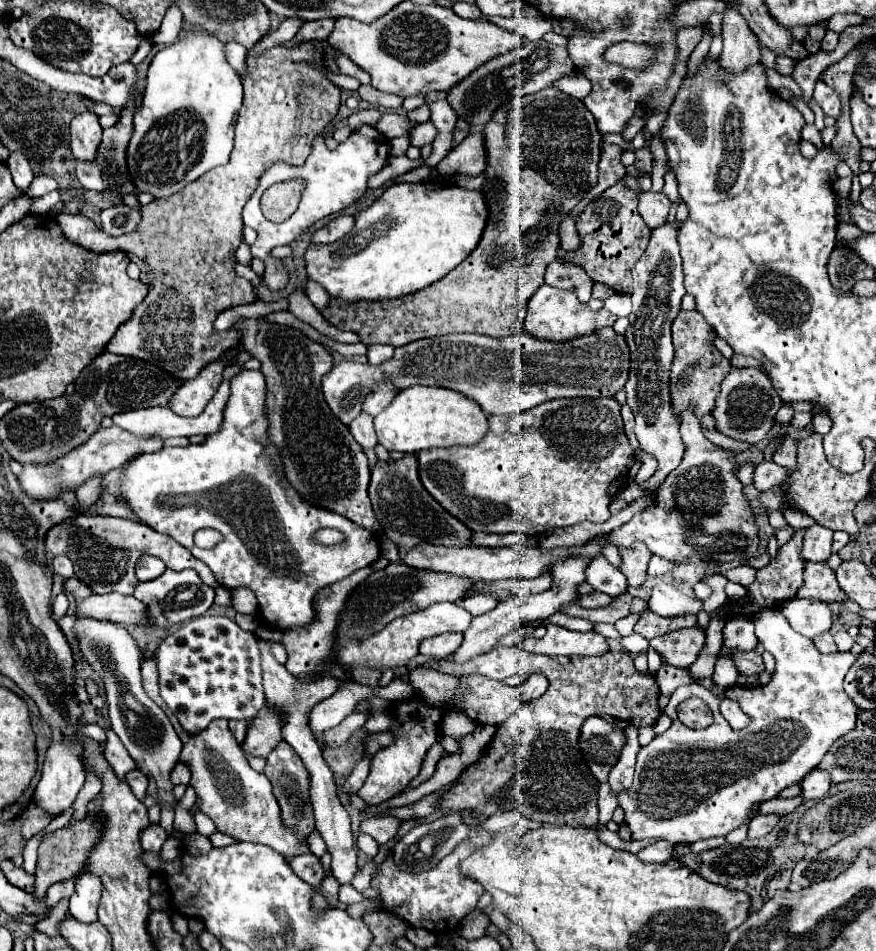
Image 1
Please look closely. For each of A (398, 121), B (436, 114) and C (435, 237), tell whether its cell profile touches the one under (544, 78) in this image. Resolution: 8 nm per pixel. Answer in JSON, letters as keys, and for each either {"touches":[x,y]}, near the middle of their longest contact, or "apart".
{"A":"apart","B":{"touches":[452,107]},"C":"apart"}

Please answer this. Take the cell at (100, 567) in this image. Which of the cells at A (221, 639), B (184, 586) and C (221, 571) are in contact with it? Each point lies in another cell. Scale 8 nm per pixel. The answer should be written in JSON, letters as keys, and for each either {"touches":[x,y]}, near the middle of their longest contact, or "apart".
{"A":"apart","B":{"touches":[197,575]},"C":{"touches":[184,548]}}

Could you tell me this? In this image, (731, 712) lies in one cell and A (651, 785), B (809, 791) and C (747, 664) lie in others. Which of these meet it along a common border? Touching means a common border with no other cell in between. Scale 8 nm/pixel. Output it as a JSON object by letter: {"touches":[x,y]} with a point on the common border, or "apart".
{"A":{"touches":[739,707]},"B":"apart","C":"apart"}

